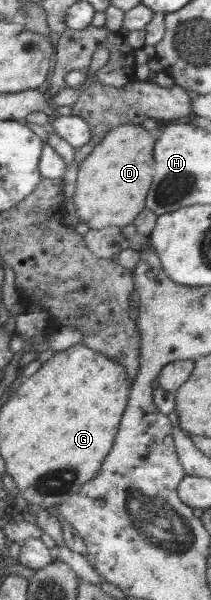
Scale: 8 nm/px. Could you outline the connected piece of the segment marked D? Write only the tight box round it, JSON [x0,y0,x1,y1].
[74,124,155,229]

